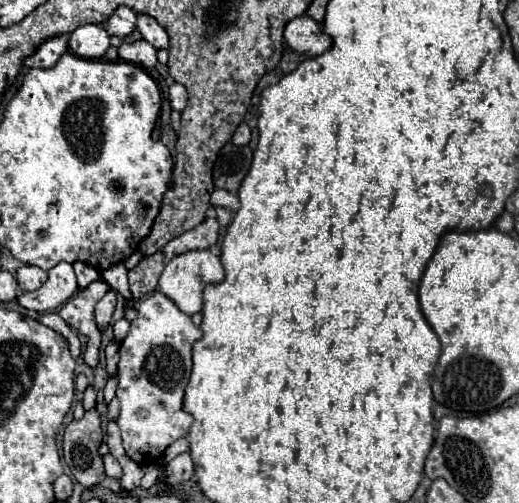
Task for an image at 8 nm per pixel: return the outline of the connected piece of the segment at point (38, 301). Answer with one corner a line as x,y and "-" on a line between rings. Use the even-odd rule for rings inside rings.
59,262
55,268
49,270
47,282
39,290
21,292
17,296
17,304
35,312
51,312
57,310
67,300
71,300
75,292
77,280
73,266
67,262

